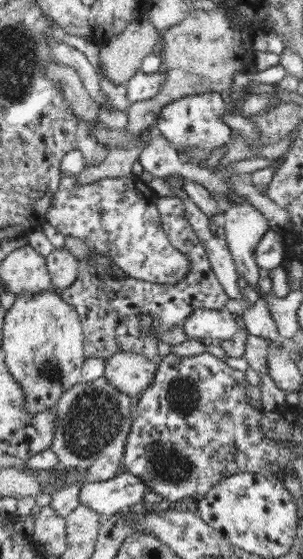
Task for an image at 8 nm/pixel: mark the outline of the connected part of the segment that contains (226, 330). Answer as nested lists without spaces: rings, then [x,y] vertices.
[[[199,308],[183,325],[187,339],[196,340],[229,340],[239,329],[235,315],[231,315],[226,308],[221,311]]]

